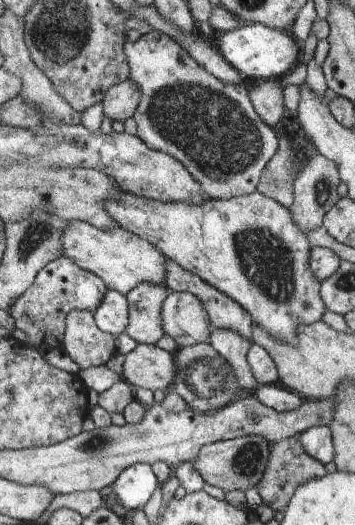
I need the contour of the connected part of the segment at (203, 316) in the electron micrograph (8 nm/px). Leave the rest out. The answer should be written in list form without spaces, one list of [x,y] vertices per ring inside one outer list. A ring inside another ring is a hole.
[[[171,291],[161,314],[165,333],[173,338],[178,349],[208,342],[212,336],[209,313],[193,293]]]

